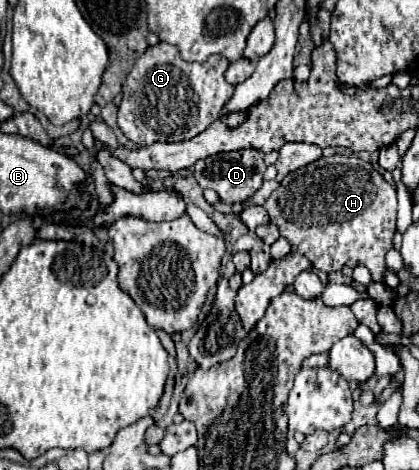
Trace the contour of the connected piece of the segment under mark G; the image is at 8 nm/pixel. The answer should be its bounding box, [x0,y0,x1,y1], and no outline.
[117,43,235,145]

